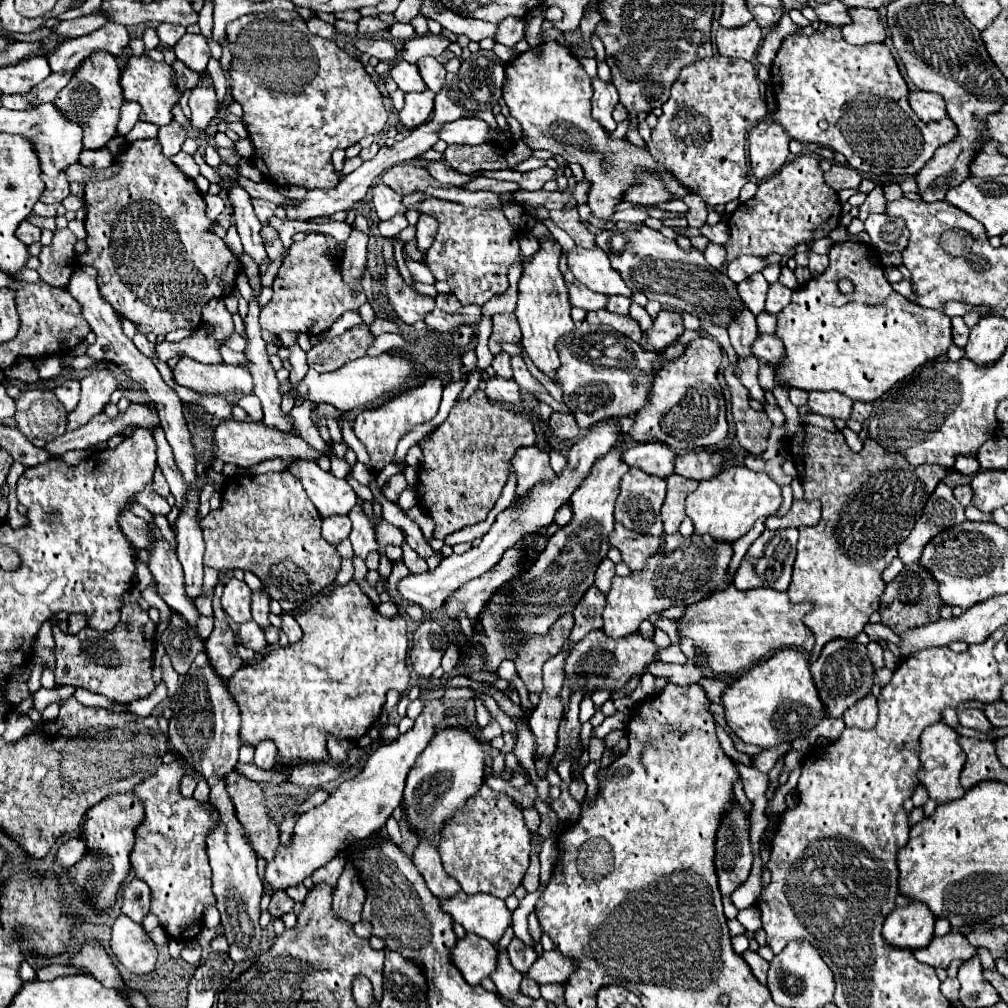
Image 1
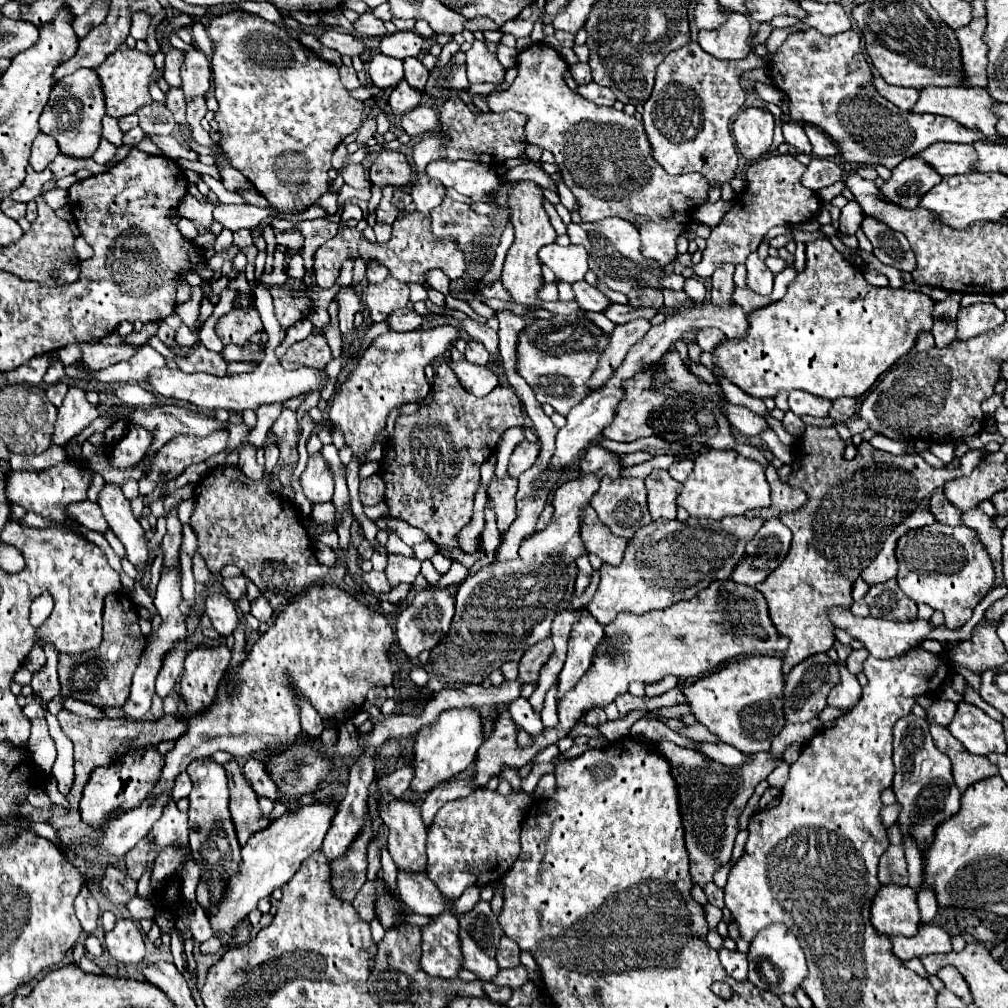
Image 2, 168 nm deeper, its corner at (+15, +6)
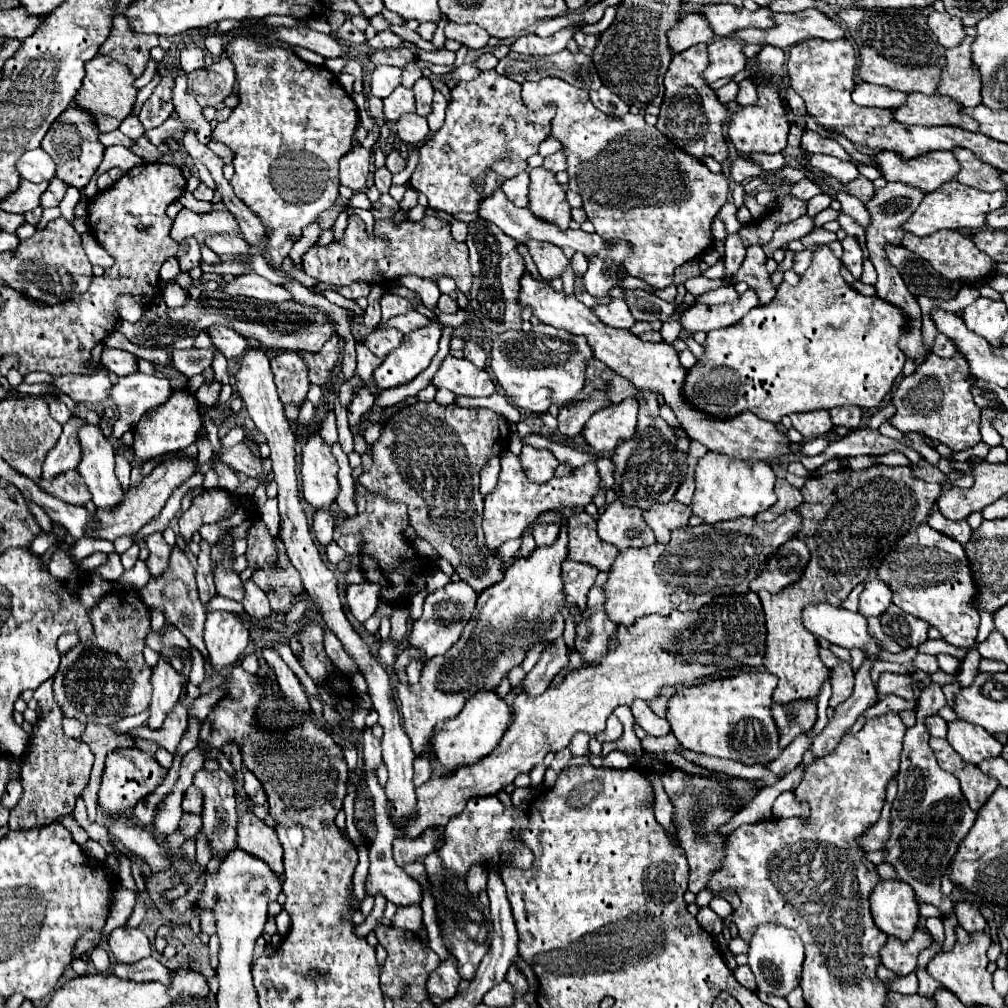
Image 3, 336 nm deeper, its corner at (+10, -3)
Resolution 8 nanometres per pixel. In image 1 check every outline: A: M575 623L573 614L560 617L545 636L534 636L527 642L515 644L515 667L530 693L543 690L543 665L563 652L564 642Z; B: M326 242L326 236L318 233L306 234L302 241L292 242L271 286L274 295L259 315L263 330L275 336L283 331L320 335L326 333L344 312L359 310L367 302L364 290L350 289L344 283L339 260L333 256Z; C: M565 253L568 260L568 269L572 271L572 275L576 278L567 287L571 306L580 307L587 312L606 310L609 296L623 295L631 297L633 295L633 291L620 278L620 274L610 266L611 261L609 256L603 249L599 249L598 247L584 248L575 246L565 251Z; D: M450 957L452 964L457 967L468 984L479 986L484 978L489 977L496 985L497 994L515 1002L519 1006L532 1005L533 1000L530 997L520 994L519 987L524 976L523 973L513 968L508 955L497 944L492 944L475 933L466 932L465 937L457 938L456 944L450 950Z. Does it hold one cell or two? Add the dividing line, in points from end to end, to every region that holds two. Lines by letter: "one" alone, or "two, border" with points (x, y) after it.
A: one
B: one
C: two, border (575, 280), (585, 284), (594, 292), (600, 292), (608, 296)
D: two, border (495, 944), (495, 968), (489, 977)

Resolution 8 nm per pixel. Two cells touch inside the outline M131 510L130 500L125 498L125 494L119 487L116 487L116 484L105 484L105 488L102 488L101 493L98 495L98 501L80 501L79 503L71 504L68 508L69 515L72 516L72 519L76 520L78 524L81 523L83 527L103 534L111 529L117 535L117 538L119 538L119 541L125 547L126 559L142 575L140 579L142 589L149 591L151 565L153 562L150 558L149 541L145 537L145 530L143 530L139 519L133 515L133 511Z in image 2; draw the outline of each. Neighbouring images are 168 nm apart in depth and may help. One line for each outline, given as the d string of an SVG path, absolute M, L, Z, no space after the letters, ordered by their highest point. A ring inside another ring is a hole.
M105 484L96 501L108 521L109 528L126 550L126 559L129 560L138 572L143 590L149 591L151 583L151 551L149 549L145 530L139 519L133 515L130 500L125 498L123 491L116 484Z
M80 501L73 503L68 508L69 515L76 520L78 524L81 523L83 527L92 529L99 533L106 533L109 530L108 521L106 521L101 506L97 502Z

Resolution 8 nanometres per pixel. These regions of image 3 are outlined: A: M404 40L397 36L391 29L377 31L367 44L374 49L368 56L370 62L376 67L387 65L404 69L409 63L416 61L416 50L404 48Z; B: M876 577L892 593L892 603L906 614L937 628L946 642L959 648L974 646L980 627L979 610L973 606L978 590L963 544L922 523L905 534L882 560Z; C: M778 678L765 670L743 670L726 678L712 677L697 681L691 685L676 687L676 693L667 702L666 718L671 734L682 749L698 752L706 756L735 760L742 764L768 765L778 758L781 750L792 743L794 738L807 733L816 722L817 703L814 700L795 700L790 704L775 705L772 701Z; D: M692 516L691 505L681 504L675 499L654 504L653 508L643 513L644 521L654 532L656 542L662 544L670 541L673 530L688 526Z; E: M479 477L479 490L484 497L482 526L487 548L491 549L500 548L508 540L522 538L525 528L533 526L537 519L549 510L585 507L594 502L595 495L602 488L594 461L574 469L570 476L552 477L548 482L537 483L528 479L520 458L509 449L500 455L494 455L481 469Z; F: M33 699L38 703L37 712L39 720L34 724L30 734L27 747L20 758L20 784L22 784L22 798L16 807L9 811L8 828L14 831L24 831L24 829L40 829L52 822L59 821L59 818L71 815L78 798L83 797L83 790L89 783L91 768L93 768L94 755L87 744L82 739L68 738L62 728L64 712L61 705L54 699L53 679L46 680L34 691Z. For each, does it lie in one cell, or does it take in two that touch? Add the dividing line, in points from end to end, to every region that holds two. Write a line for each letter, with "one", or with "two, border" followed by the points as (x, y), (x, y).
A: two, border (401, 46), (378, 48), (374, 51)
B: one
C: two, border (773, 703), (771, 705), (771, 713), (778, 732), (777, 745), (781, 749)
D: one
E: two, border (500, 454), (500, 469), (497, 481), (495, 486), (484, 497)
F: one

